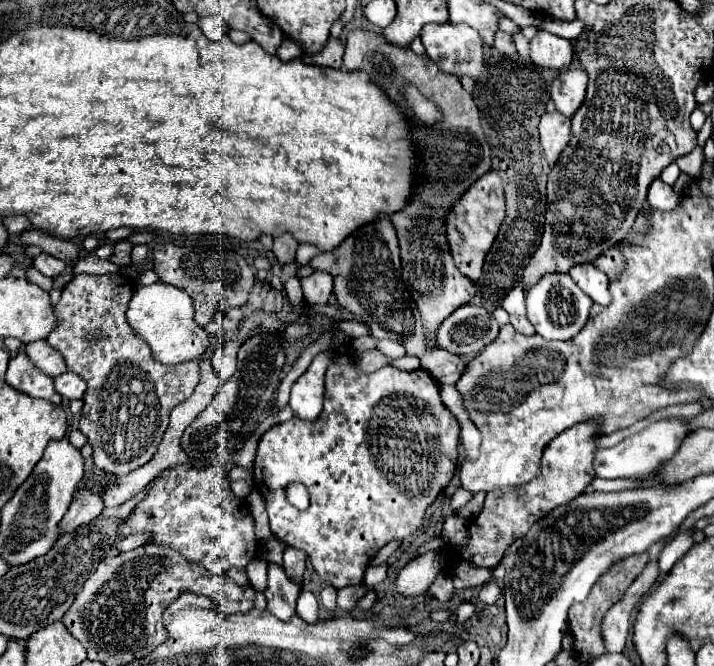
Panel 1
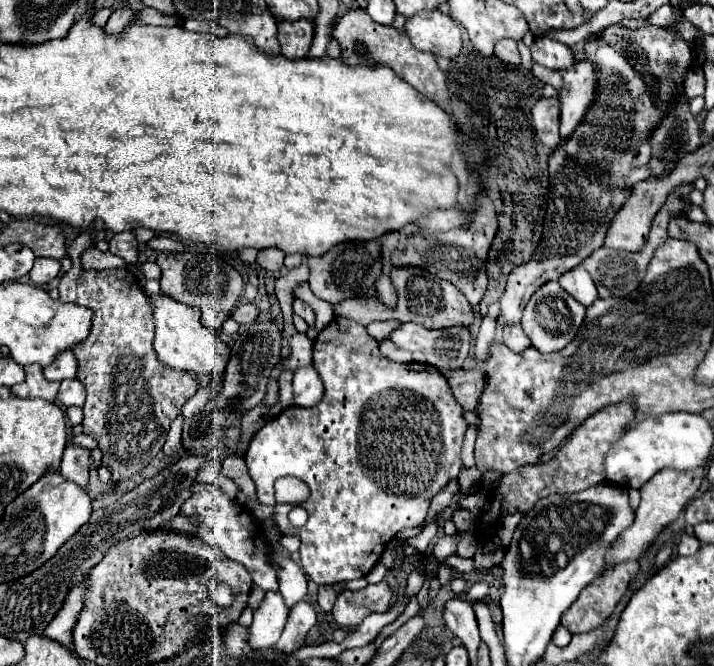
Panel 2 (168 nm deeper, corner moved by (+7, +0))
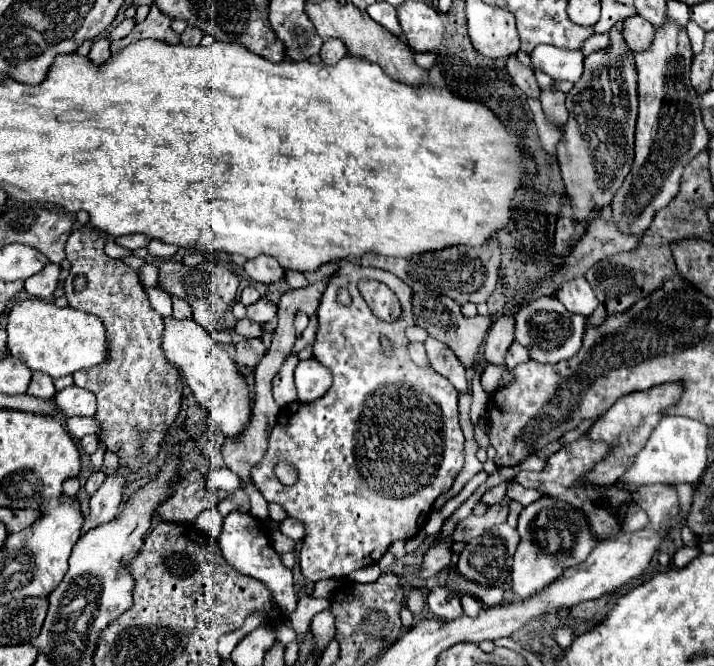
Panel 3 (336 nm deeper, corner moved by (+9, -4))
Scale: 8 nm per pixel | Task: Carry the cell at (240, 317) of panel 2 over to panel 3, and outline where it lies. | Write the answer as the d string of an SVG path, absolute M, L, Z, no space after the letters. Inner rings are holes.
M264 297L246 307L246 317L256 323L270 323L276 317L276 313L278 313L278 307Z

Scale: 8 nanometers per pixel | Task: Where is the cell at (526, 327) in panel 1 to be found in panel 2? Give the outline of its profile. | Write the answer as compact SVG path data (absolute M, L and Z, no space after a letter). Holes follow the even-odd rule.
M504 325L504 343L516 353L524 351L530 345L530 341L520 325Z

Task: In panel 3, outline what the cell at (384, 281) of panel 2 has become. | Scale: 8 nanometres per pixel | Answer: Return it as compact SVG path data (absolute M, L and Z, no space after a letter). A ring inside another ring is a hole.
M348 259L340 261L340 271L338 271L338 275L334 279L330 279L330 285L326 287L326 291L322 295L322 301L320 301L320 307L318 307L318 331L316 331L316 341L314 341L314 357L320 363L324 363L328 369L332 369L334 383L328 389L328 393L324 397L320 397L318 401L312 401L312 403L300 403L300 401L296 401L296 403L290 403L290 405L286 405L286 407L280 409L278 423L276 423L276 427L270 433L268 451L266 451L262 463L258 463L252 469L252 481L254 481L256 489L264 495L264 499L280 503L290 517L294 517L294 519L298 519L298 521L302 521L306 525L306 535L304 535L302 549L300 549L300 569L302 569L302 575L308 581L312 581L312 583L316 583L320 579L330 579L330 577L344 577L344 575L348 575L352 571L358 571L362 567L376 565L380 561L380 557L388 551L388 547L390 547L392 541L396 541L396 539L404 539L404 541L412 539L424 527L424 523L428 519L428 513L434 507L434 501L452 487L456 475L460 473L460 469L464 465L464 453L462 453L462 449L464 449L464 435L462 435L462 429L460 429L460 423L458 423L458 391L440 373L434 373L434 369L430 369L430 367L418 367L416 363L410 361L410 357L408 357L408 345L410 345L410 341L406 339L404 331L408 327L414 327L414 325L416 325L416 321L414 321L414 311L412 311L412 289L404 281L400 281L394 273L388 273L384 269L366 269L366 267L360 267L358 263L352 263ZM364 277L376 279L376 281L386 281L388 287L398 295L398 299L402 303L402 309L404 309L400 321L386 323L386 321L380 321L378 317L374 317L370 313L366 301L360 297L358 287L356 287L358 281L364 279ZM340 287L346 287L350 291L350 297L352 297L352 305L350 307L342 307L342 305L336 303L336 291ZM380 335L386 335L392 341L392 345L394 345L394 357L382 357L382 353L380 353ZM278 461L288 461L288 463L296 465L298 475L300 475L300 479L298 479L296 485L284 487L276 479L274 465Z

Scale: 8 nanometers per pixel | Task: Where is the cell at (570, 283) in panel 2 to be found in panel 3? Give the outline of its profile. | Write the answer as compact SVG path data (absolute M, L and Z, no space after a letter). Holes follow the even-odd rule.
M578 277L578 281L568 281L566 285L562 285L562 289L558 291L556 297L570 313L578 313L584 317L592 315L596 305L598 305L594 291L584 281L584 277Z

